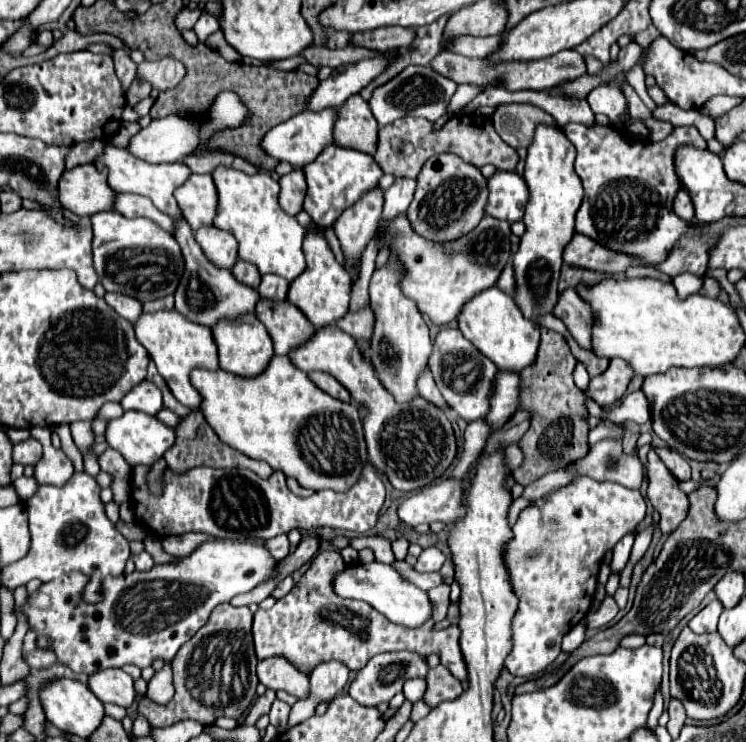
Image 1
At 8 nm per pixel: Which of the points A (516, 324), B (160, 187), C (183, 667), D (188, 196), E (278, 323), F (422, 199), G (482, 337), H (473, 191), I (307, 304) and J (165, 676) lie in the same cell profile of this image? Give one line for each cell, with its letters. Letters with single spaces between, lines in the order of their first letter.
A G
B
C
D
E
F H
I
J

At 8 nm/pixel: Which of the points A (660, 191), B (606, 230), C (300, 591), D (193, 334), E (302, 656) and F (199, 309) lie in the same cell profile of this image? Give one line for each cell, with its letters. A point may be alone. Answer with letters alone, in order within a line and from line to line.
A B
C E
D
F

